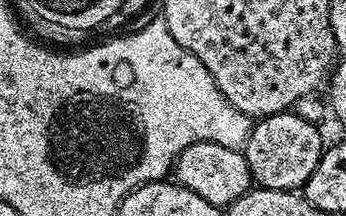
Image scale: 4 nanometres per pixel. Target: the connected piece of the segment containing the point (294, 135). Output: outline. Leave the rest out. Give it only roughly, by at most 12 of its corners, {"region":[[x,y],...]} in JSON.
{"region":[[281,111],[250,128],[250,178],[305,188],[324,150],[305,115]]}

